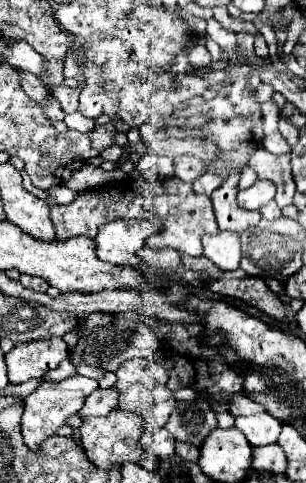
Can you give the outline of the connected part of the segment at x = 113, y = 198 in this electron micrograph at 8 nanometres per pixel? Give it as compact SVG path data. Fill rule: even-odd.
M146 178L129 180L122 186L122 182L112 182L106 186L100 186L96 190L86 190L76 196L76 200L68 206L52 206L52 222L56 226L56 234L60 240L86 236L96 238L96 232L102 224L108 224L112 220L151 220L162 218L164 230L158 234L152 234L146 244L150 248L174 248L188 256L202 256L202 236L204 234L218 234L220 228L216 224L210 198L204 194L196 194L190 190L190 184L186 184L180 178L168 178L160 182L150 182Z

